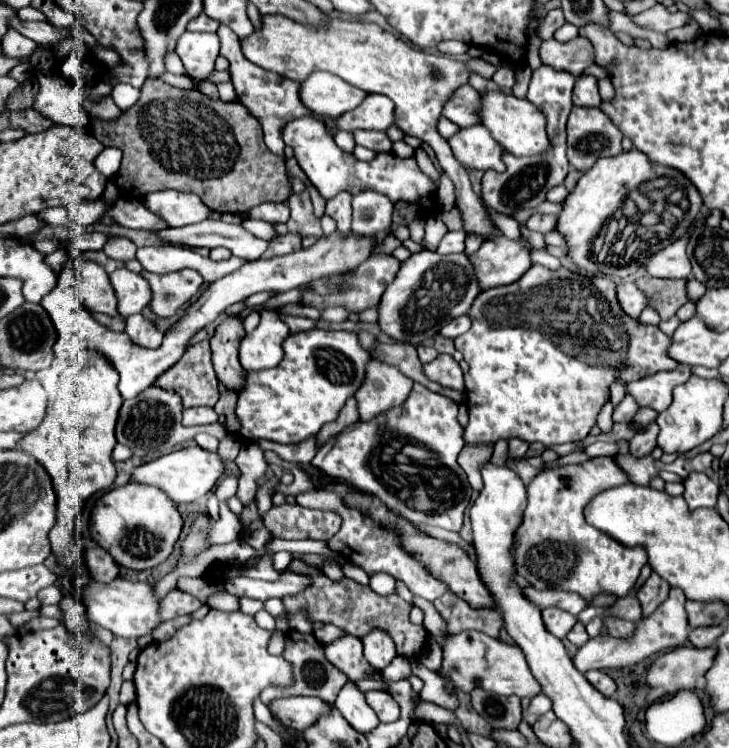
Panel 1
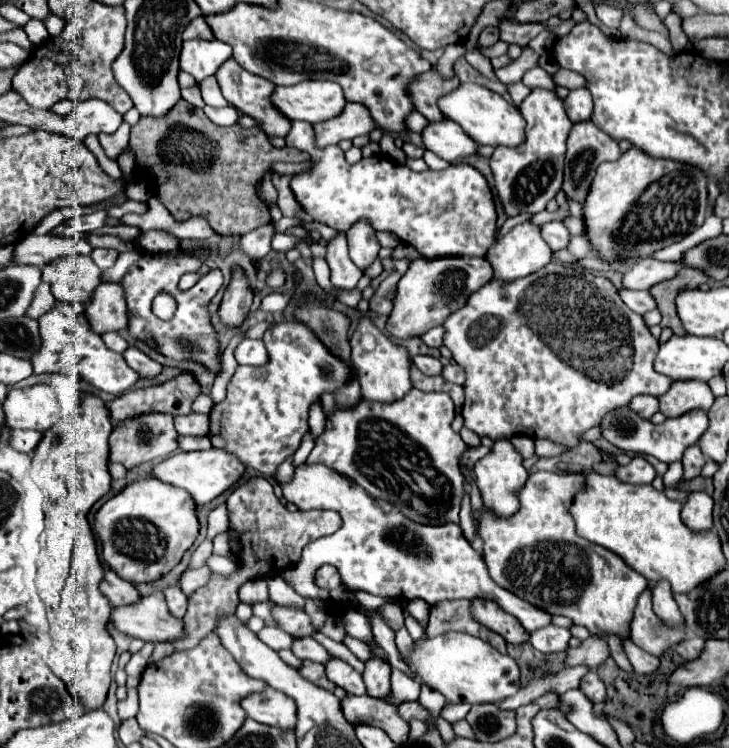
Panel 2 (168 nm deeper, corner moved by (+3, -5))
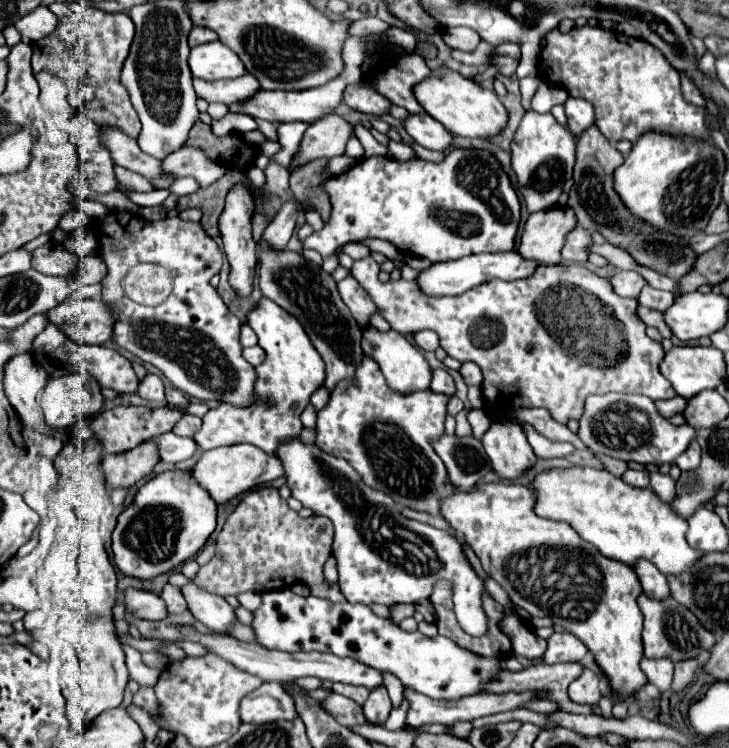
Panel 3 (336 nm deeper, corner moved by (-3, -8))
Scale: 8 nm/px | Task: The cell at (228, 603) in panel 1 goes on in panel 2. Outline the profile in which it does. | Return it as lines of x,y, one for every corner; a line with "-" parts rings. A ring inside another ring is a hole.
264,626
258,633
258,638
275,651
282,649
290,649
292,645
292,637
275,627

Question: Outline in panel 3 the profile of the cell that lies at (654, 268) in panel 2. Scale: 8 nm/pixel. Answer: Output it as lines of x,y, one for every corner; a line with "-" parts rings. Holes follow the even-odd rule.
620,271
612,279
612,287
622,297
638,297
648,281
638,271

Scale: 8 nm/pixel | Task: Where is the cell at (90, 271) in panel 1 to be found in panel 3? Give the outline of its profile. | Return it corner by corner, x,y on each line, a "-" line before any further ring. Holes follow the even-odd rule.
48,241
46,245
34,249
32,267
36,271
42,271
44,275
76,279
78,277
78,265
80,265
80,257
74,255
72,251
68,251
62,243

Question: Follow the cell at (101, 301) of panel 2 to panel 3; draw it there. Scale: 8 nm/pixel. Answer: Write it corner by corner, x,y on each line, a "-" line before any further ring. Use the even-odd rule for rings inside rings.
66,299
48,311
50,321
56,323
70,339
84,345
104,345
112,339
114,315
110,307
94,299

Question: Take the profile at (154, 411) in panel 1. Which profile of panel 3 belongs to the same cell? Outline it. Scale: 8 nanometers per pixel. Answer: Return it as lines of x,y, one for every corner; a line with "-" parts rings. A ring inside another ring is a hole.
148,439
138,447
122,453
106,453
102,457
106,487
108,489
130,487
136,481
148,477
158,461
160,461
160,453
154,439

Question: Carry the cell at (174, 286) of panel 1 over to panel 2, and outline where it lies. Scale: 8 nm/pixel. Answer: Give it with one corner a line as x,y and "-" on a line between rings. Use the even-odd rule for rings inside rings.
192,248
184,250
184,255
173,260
164,260
160,256
142,256
134,266
128,268
128,272
122,276
120,284
124,288
126,296
126,306
128,306
128,332
136,340
144,340
150,346
154,346
160,354
174,362
182,360
192,360
200,362
206,366
214,376
222,372
222,360
220,360
220,342
218,342
218,332
210,320
208,314
208,304
222,286
222,272
208,272
194,288
180,292
178,290
178,280
186,272
198,272
200,266
210,254
208,248
-
160,292
170,294
176,300
176,312
170,320
160,320
152,312
152,300

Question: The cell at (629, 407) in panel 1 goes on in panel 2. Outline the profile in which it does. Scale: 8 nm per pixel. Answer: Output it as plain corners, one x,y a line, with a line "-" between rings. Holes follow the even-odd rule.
636,396
630,402
630,408
640,414
642,418
650,418
652,414
658,412
658,398
656,396

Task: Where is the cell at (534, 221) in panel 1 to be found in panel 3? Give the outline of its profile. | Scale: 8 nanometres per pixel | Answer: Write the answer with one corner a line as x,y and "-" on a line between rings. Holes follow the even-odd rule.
574,227
564,241
562,247
562,259
564,261
574,261
574,263
586,263
588,253
590,253
590,231
582,227

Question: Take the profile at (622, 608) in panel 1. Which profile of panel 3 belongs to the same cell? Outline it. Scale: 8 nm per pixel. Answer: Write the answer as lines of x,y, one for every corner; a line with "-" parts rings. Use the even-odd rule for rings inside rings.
536,661
534,665
512,673
512,671
504,671
504,675
500,675
500,679
496,679
496,683
492,683
492,687
488,687
488,693
508,693
508,691
536,691
536,689
546,689
550,691
548,699
556,701
560,705
560,711
570,711
570,713
584,713
584,715
592,714
591,706
576,705
568,699
566,695
566,687
578,677
582,675
586,667
582,663
556,663
556,665
548,665
544,661

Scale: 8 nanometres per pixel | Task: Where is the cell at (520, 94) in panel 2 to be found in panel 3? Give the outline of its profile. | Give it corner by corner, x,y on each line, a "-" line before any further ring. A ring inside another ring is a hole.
540,83
538,91
532,97
532,109
534,111
550,111
554,105
564,103
568,99
568,91
564,91
558,85
550,85
550,83

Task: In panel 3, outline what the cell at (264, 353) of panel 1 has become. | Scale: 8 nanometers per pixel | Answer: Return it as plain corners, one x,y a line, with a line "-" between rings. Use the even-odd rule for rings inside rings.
254,345
254,347
246,347
244,349
244,359
250,363
250,365
260,365
264,359
266,359
266,351
260,347
260,345

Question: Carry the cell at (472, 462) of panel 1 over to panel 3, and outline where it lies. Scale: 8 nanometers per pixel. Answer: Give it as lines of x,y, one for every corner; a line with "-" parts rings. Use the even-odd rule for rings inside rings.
462,409
458,415
456,415
456,435
458,437
468,437
472,435
472,427
468,423
468,409

